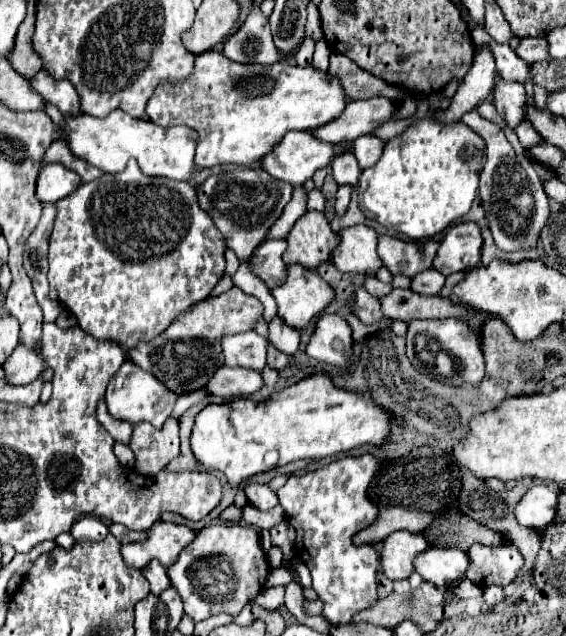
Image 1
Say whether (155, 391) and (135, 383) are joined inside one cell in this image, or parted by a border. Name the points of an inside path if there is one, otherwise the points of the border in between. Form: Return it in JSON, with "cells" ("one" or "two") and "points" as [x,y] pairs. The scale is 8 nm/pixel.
{"cells":"one","points":[[146,387]]}

